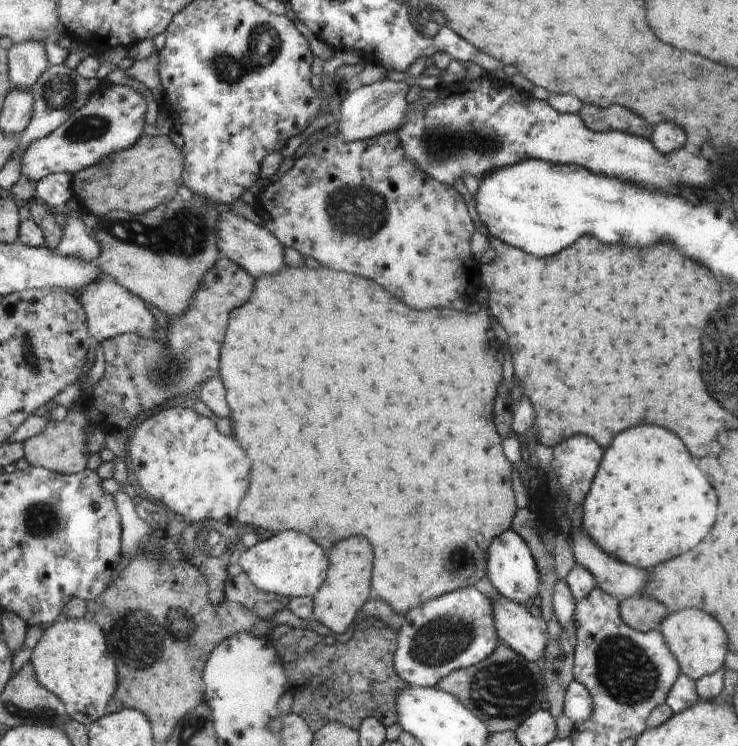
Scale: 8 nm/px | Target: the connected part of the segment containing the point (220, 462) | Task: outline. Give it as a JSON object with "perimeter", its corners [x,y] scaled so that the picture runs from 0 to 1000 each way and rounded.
{"perimeter":[[[237,540],[221,546],[207,559],[194,562],[178,579],[173,617],[179,619],[186,646],[196,665],[214,676],[225,677],[234,693],[249,696],[257,702],[279,697],[318,701],[325,670],[336,660],[339,617],[314,584],[304,584],[293,572],[287,574],[287,563],[282,563],[282,559],[245,540]]]}

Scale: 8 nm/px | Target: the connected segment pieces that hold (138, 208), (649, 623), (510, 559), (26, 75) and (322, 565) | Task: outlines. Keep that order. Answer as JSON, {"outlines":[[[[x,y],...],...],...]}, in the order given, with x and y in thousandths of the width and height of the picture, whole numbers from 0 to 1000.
{"outlines":[[[[226,177],[206,182],[194,180],[175,200],[149,205],[131,221],[100,232],[96,264],[106,268],[111,286],[117,282],[131,291],[144,291],[157,282],[191,288],[214,275],[228,273],[247,247],[251,212],[228,184]]],[[[862,796],[840,807],[841,828],[859,845],[894,846],[896,834],[907,826],[908,819],[890,803]]],[[[686,710],[683,716],[676,716],[664,728],[660,772],[679,799],[702,810],[710,810],[715,802],[726,799],[729,767],[726,767],[726,756],[724,756],[726,749],[721,748],[721,744],[715,728],[701,712]]],[[[54,54],[22,58],[14,68],[14,86],[20,118],[42,121],[66,87],[60,58]]],[[[386,710],[331,736],[324,747],[324,757],[344,786],[358,794],[389,800],[424,800],[442,777],[444,751],[439,737],[417,718],[398,710]]]]}

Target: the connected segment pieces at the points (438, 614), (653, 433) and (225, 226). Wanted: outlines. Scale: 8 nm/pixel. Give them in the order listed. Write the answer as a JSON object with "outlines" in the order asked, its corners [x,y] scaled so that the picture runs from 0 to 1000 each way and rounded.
{"outlines":[[[[626,787],[599,796],[599,802],[561,812],[549,823],[533,891],[538,903],[556,918],[589,921],[610,902],[656,886],[679,862],[668,806],[645,787]]],[[[867,568],[848,576],[848,582],[837,582],[818,606],[789,676],[790,710],[821,743],[879,767],[897,753],[932,740],[959,716],[970,694],[970,660],[946,626],[924,590],[894,571]]],[[[316,284],[299,286],[294,300],[294,330],[299,334],[301,343],[322,353],[322,357],[337,363],[346,374],[363,367],[377,367],[385,357],[385,331],[379,320],[362,304],[344,298]]]]}

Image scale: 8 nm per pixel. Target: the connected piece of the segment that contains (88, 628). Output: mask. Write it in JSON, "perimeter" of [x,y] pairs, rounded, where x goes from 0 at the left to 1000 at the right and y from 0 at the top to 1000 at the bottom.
{"perimeter":[[[117,828],[91,830],[60,843],[41,886],[57,920],[88,942],[96,964],[118,975],[145,957],[144,945],[159,921],[159,901],[140,845],[130,834]]]}

